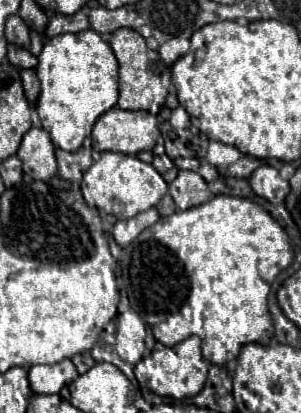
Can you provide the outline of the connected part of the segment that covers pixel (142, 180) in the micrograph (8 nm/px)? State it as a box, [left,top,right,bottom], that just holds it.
[82,152,168,220]

